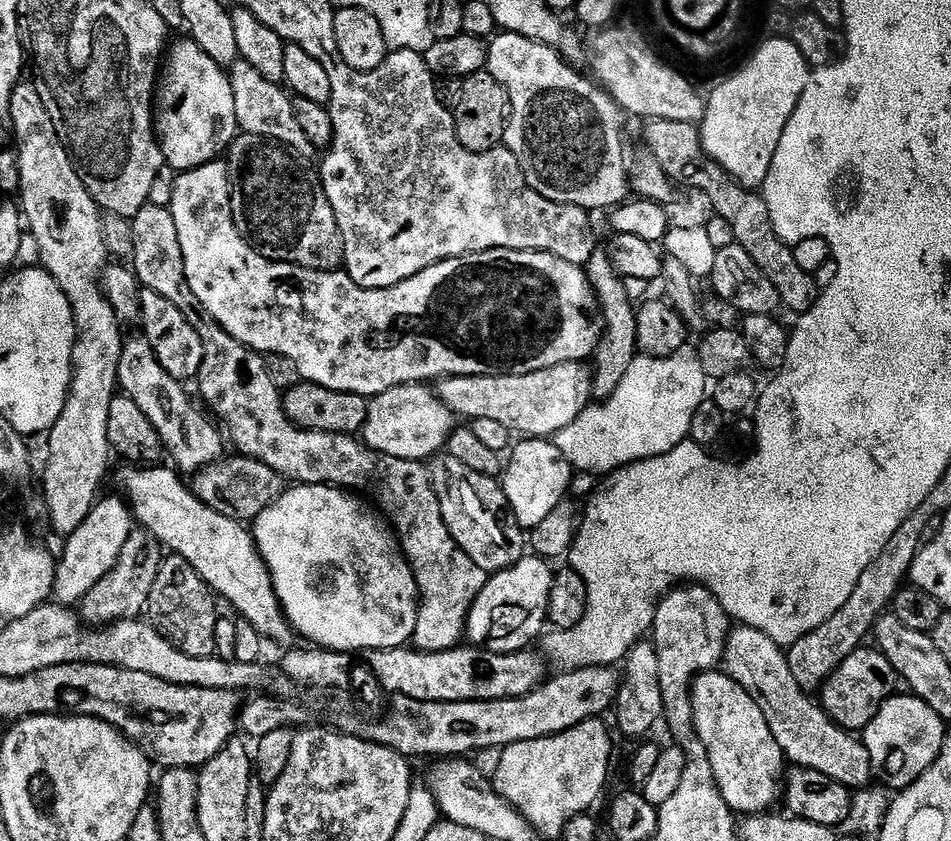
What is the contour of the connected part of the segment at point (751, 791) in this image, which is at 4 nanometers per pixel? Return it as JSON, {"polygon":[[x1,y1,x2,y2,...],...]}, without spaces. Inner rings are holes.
{"polygon":[[723,670,704,672,692,681,692,724,696,728,696,736,702,742,702,746,708,755,710,770,714,770,716,789,722,794,724,801,732,807,733,813,741,814,764,814,769,811,772,803,777,803,782,792,782,777,786,772,784,752,774,742,774,734,770,734,770,726,766,726,766,714,730,678]]}

